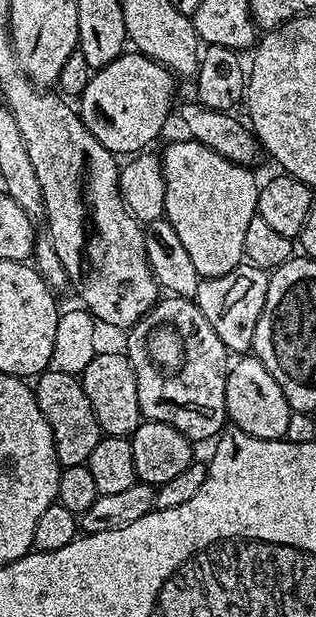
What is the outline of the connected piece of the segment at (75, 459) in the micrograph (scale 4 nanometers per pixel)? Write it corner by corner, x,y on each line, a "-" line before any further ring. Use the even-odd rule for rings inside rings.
48,367
34,378
33,388
37,407
41,407
41,415
45,415
53,431
53,443
60,466
68,469
86,465
89,455
93,455
93,447
97,447
97,443
105,435
97,423
97,415
93,415
93,406
85,396
82,380
73,374

